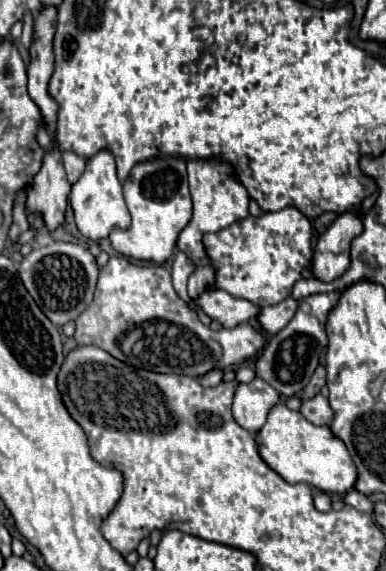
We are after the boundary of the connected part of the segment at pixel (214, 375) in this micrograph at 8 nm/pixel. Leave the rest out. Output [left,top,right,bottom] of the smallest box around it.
[198,368,222,386]

